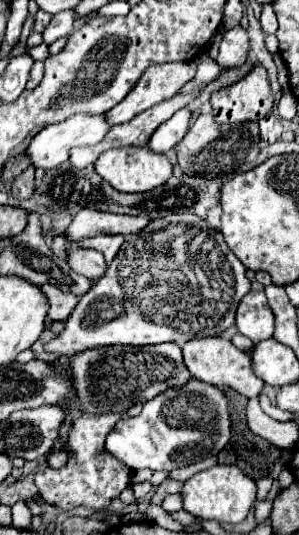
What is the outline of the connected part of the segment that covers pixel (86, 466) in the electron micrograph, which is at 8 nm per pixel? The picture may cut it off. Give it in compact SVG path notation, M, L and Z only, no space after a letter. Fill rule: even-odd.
M83 413L73 419L73 427L69 431L69 443L63 443L63 451L69 453L69 463L63 469L43 469L35 475L35 483L39 487L39 497L43 503L55 505L61 511L71 511L79 505L89 507L91 511L103 511L111 499L119 497L119 493L129 485L131 469L127 471L121 461L107 455L103 451L105 437L115 427L115 423L123 415L107 413L107 415L91 415Z

